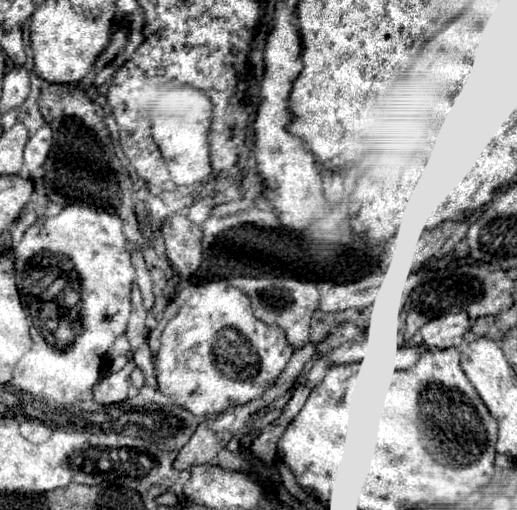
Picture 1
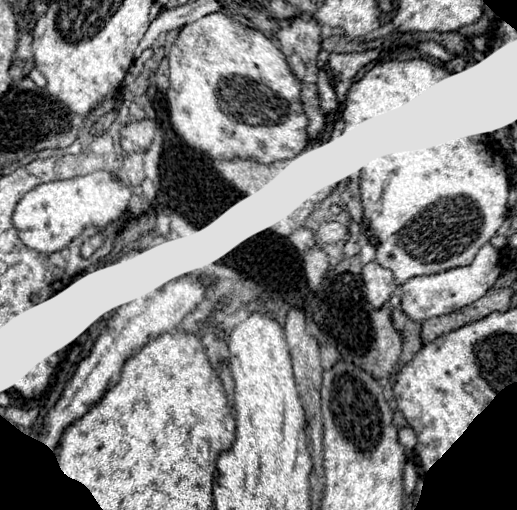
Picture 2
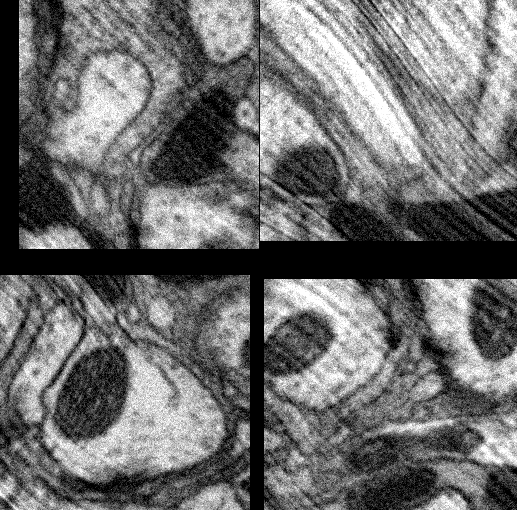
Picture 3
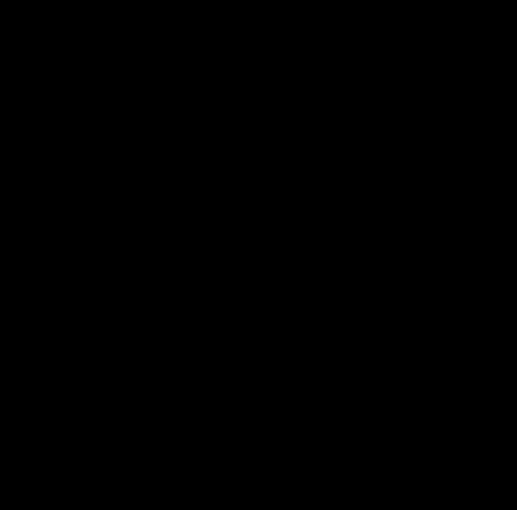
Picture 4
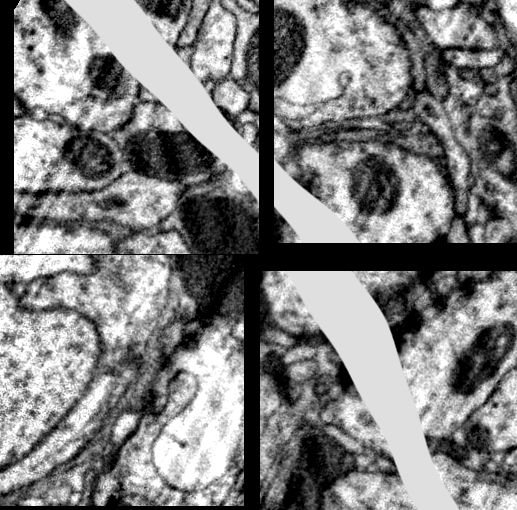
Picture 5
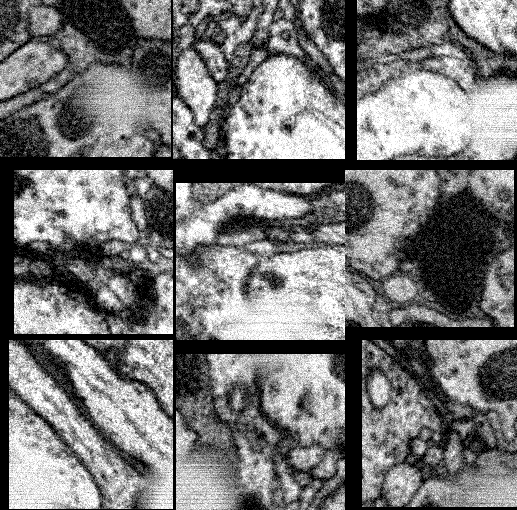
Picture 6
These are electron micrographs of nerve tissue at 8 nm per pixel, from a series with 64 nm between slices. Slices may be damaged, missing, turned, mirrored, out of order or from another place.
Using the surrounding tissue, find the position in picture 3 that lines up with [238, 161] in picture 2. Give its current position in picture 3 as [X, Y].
[244, 291]

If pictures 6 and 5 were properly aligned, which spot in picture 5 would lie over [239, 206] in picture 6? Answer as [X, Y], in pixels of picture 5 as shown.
[149, 388]

